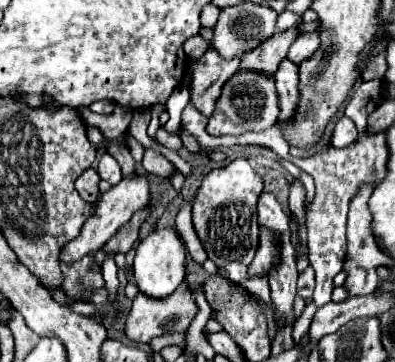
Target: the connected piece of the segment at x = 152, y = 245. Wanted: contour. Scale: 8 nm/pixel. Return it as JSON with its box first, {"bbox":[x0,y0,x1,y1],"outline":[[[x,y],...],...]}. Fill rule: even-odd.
{"bbox":[134,229,186,299],"outline":[[[176,229],[152,231],[146,239],[140,241],[134,257],[134,277],[140,293],[146,293],[152,299],[164,299],[178,289],[186,275],[186,249]]]}

